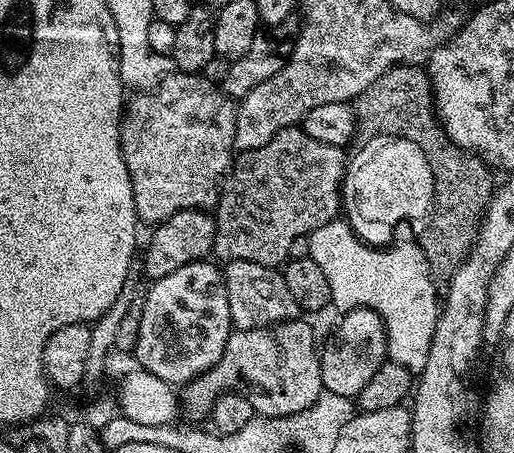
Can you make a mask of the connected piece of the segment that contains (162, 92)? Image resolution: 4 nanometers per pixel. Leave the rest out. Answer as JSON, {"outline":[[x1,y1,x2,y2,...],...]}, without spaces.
{"outline":[[175,72,169,74,159,86,145,92,138,92,133,95,134,99,125,103,122,112,122,127,120,128,120,144,122,145,122,155,124,156,124,164,128,168,128,176,132,180,132,196,136,204,136,212,139,219,143,223,157,224,168,220,172,216,176,216,176,212,184,212,185,210,204,210,209,211,211,208,217,207,218,198,222,194,222,183,226,181,235,161,236,147,236,116,238,108,235,99,229,98,221,85,217,81,209,82,206,76,202,74,183,74]]}

